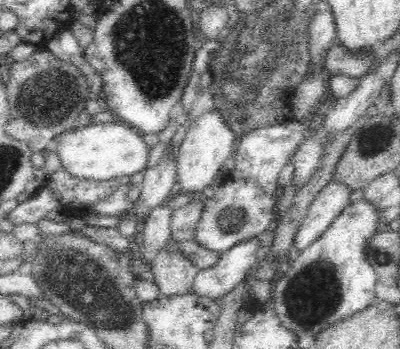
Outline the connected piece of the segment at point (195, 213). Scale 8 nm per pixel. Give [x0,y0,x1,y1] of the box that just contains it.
[171,194,205,241]

